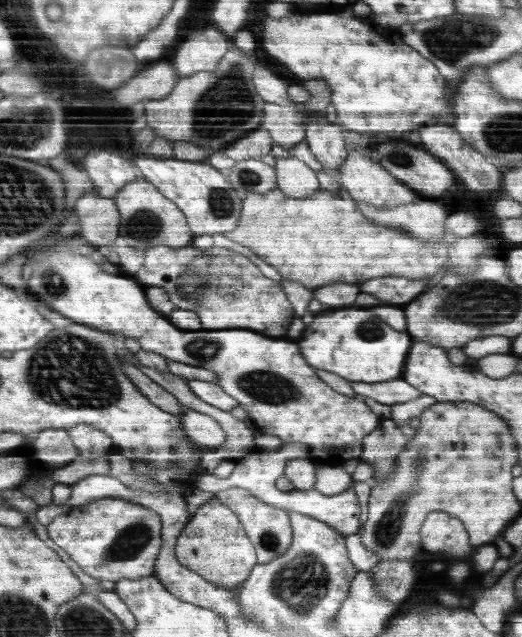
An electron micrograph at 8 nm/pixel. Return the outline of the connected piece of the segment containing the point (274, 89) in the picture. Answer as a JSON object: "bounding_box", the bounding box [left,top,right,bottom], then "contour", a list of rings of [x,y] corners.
{"bounding_box":[253,65,303,107],"contour":[[[263,65],[258,67],[256,74],[253,74],[253,81],[257,92],[267,104],[303,107],[303,103],[295,103],[293,100],[289,100],[288,85],[290,82],[279,78],[279,76],[273,76],[271,70],[263,70]]]}

